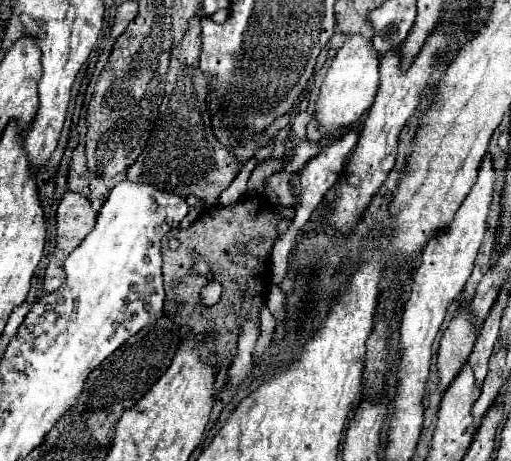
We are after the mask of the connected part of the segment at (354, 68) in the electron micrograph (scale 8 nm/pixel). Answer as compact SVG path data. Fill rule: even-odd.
M350 34L344 46L336 52L320 86L320 96L316 102L316 118L318 118L318 128L322 130L324 136L338 134L340 128L358 122L364 116L364 112L372 106L380 84L378 68L380 68L380 58L372 40L364 38L362 34Z

